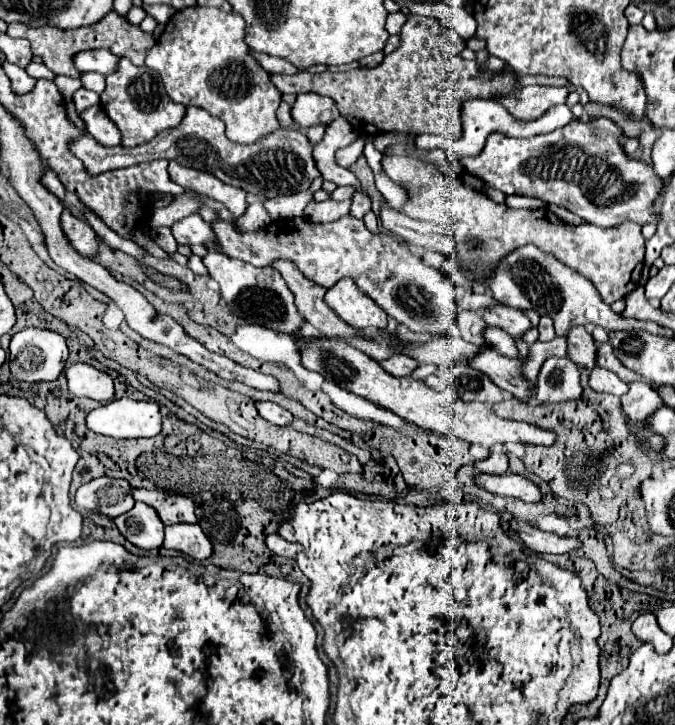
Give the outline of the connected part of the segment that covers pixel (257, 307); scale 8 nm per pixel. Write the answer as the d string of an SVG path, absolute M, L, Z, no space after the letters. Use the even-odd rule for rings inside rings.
M209 252L203 258L203 264L207 266L209 276L219 282L221 298L229 304L229 308L235 316L257 322L261 326L275 330L275 332L285 332L285 334L301 332L301 328L305 326L305 320L297 312L295 296L285 286L283 276L277 270L273 270L271 266L257 268L257 266L247 264L247 262L229 258L221 252Z

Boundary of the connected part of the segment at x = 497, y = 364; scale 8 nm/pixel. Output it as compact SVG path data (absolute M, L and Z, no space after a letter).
M481 348L477 354L473 354L465 366L475 368L489 376L489 380L499 386L501 390L513 394L519 400L527 400L535 390L529 388L529 384L521 378L521 360L507 358L495 352L493 348Z

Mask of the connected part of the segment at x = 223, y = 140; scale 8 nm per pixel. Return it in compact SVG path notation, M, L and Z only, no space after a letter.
M189 106L185 110L185 116L177 128L167 130L155 140L141 144L137 148L107 148L95 142L95 138L83 134L79 140L71 144L71 152L83 162L91 176L99 176L109 170L127 168L151 160L173 160L181 166L205 170L229 186L239 186L245 192L253 192L267 198L303 192L315 178L321 176L313 160L313 146L309 138L299 130L279 130L255 144L235 144L227 140L223 122L219 122L207 110L197 106Z

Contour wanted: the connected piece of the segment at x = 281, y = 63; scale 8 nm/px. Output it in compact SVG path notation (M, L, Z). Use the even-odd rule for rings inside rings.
M249 52L259 64L261 64L261 68L263 70L269 70L269 74L295 74L295 72L299 72L295 66L291 66L287 60L283 60L283 58L273 58L273 56L267 56L267 54L261 54L261 52Z

